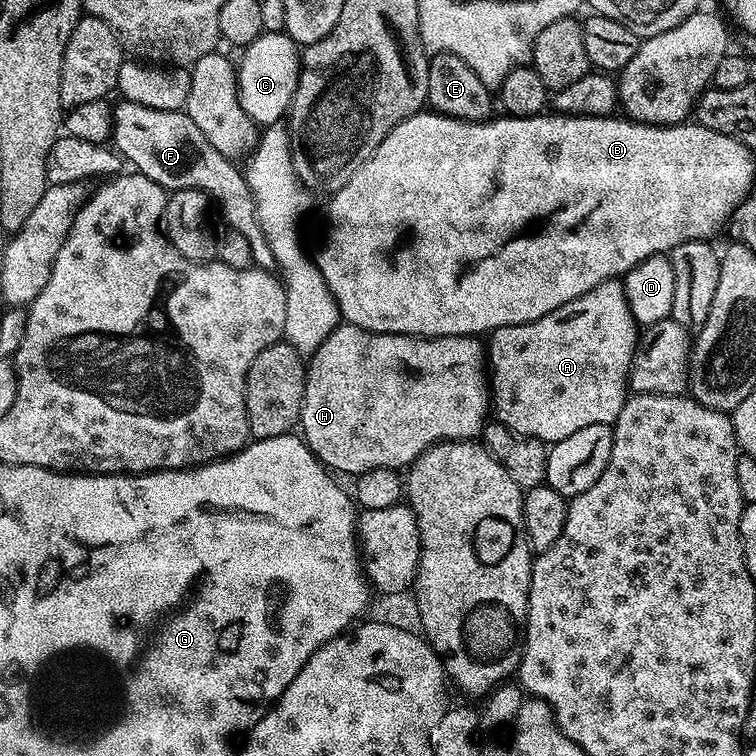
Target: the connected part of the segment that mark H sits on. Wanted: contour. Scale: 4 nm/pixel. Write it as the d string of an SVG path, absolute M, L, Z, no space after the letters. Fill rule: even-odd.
M341 322L324 339L322 346L316 352L311 353L306 364L306 371L308 377L304 387L298 432L321 464L336 474L341 474L340 472L359 474L375 468L407 469L433 444L441 444L444 440L471 440L479 437L489 419L487 416L490 416L490 376L486 371L486 348L475 336L431 337L390 334L389 332L367 332L353 324Z

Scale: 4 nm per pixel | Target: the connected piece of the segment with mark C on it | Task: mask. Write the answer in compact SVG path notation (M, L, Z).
M263 31L254 42L243 45L241 52L244 53L235 69L238 102L242 110L258 126L281 123L288 115L288 107L292 105L294 90L298 86L301 49L285 31Z

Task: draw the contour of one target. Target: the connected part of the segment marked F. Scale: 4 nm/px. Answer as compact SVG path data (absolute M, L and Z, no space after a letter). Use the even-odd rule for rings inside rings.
M121 99L119 103L120 105L112 108L110 140L115 151L127 163L129 160L135 171L150 178L150 182L158 182L158 186L169 193L187 188L205 192L214 201L215 207L216 204L220 207L220 212L228 223L227 227L242 234L246 242L250 242L253 265L265 270L275 269L276 258L270 242L260 229L254 194L250 194L250 186L243 171L233 161L218 154L218 150L214 150L210 142L206 142L206 134L202 134L202 130L194 126L187 111L154 110L150 106L125 99Z

